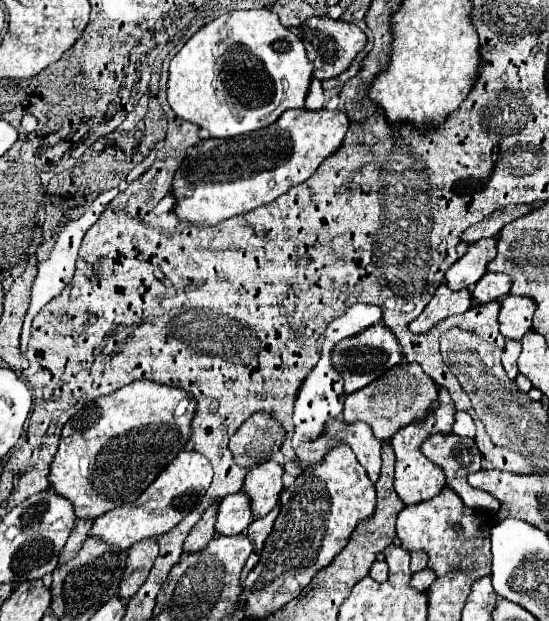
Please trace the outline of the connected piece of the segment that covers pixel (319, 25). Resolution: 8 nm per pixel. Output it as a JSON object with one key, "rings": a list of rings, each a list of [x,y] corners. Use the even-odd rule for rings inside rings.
{"rings":[[[312,16],[312,18],[306,18],[302,26],[296,26],[296,32],[298,32],[298,38],[302,38],[306,46],[306,54],[310,58],[310,64],[314,66],[314,78],[318,80],[328,80],[328,78],[338,76],[342,70],[350,66],[354,56],[366,44],[366,34],[356,24],[344,22],[344,20]]]}

